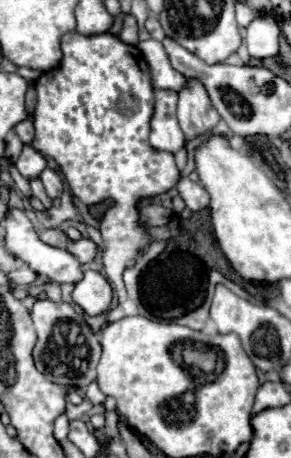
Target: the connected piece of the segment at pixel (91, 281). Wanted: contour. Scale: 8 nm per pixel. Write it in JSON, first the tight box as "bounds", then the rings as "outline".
{"bounds":[72,271,112,315],"outline":[[[86,271],[84,279],[74,287],[72,297],[86,315],[102,315],[112,305],[112,287],[102,273]]]}

